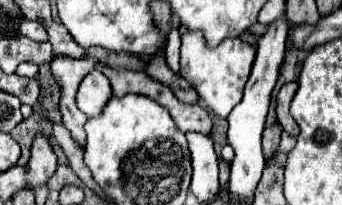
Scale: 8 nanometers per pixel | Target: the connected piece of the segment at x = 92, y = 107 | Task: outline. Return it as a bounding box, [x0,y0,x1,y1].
[75,70,111,118]

